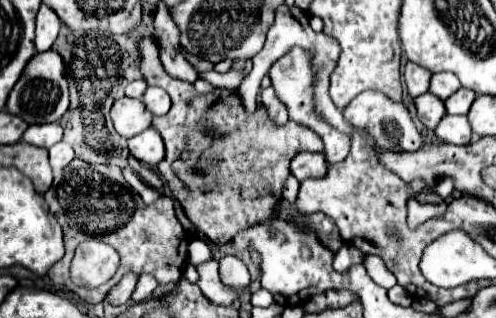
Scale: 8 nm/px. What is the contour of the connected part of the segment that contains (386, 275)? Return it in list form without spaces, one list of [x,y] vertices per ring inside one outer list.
[[[365,256],[365,262],[363,262],[363,264],[365,264],[369,276],[371,276],[379,286],[391,288],[391,286],[397,284],[395,276],[387,270],[387,266],[385,266],[381,260],[377,260],[377,258],[373,258],[373,256]]]

